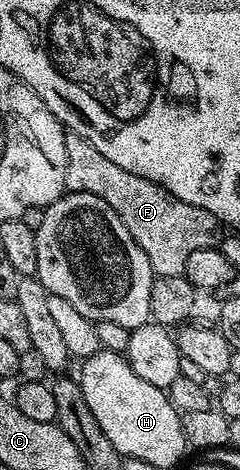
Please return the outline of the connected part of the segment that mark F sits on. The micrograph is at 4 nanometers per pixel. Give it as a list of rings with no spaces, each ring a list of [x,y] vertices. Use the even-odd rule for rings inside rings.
[[[66,132],[67,175],[65,188],[70,193],[90,193],[99,195],[119,219],[123,219],[123,227],[131,231],[131,239],[139,243],[143,255],[147,255],[147,263],[151,263],[154,274],[159,277],[182,275],[187,267],[187,258],[194,251],[214,248],[222,240],[222,226],[211,215],[211,211],[203,211],[203,207],[191,207],[191,203],[183,203],[183,199],[175,199],[161,185],[151,183],[151,179],[143,179],[139,175],[131,175],[131,171],[123,171],[111,159],[104,157],[87,139],[78,133]]]

